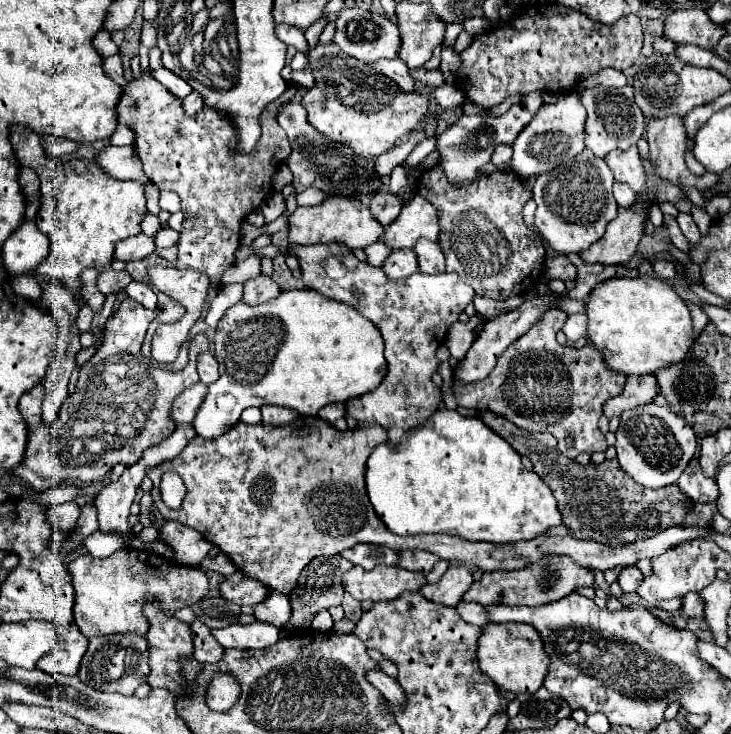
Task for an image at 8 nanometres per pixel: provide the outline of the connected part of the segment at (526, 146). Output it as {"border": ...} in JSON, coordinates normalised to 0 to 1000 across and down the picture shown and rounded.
{"border":[[[767,127],[762,140],[743,140],[726,168],[702,192],[705,217],[702,230],[707,238],[740,238],[778,214],[787,214],[800,200],[800,149],[787,127]]]}

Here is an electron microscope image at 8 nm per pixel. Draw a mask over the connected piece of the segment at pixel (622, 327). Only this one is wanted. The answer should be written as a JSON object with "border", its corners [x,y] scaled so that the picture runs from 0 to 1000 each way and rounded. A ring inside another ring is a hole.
{"border":[[[874,375],[874,377],[841,377],[828,386],[819,386],[803,410],[803,432],[806,432],[806,462],[808,467],[825,478],[830,497],[839,505],[855,511],[882,511],[896,508],[899,503],[915,500],[921,495],[932,495],[943,475],[951,467],[948,456],[948,435],[943,418],[934,407],[902,377]]]}

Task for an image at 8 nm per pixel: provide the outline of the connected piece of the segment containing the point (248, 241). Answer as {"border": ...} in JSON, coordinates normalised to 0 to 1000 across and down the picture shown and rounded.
{"border":[[[332,302],[330,309],[330,331],[334,334],[343,334],[346,327],[349,327],[357,319],[367,319],[363,315],[363,308],[357,311],[352,311],[339,302]]]}

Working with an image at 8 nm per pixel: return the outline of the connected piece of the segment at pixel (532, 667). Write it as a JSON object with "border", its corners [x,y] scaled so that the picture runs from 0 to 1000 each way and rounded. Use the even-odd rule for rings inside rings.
{"border":[[[669,849],[661,854],[653,901],[663,920],[669,920],[677,933],[699,944],[724,944],[729,947],[746,928],[754,898],[746,887],[746,876],[735,857],[721,849]]]}

